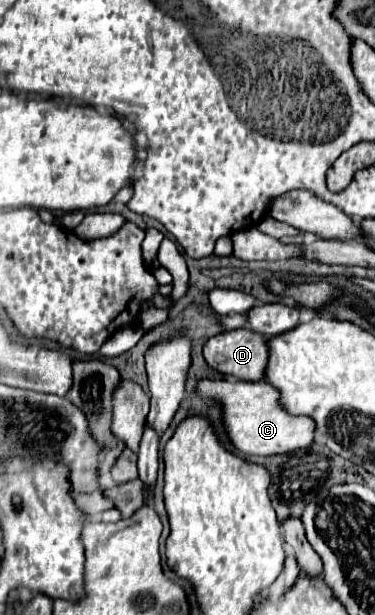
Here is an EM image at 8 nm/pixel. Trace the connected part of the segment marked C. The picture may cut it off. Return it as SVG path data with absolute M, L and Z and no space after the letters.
M204 378L196 382L196 394L200 398L216 400L222 406L224 430L230 438L230 444L242 454L270 456L292 452L310 446L314 438L314 420L306 416L284 414L284 410L278 406L278 392L264 380L246 382L238 378L222 378L222 380Z

